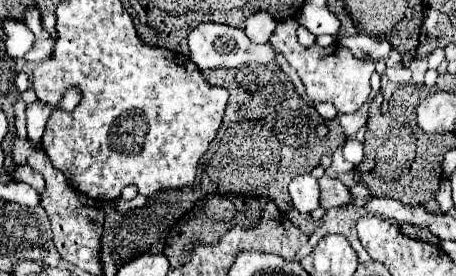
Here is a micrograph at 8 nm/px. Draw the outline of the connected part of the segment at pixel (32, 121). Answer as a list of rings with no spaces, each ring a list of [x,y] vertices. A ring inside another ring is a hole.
[[[37,100],[33,104],[27,104],[27,110],[25,110],[27,112],[27,132],[29,132],[29,140],[33,142],[33,146],[41,140],[45,124],[51,116],[51,110],[53,110],[53,106],[41,104],[41,100]]]

